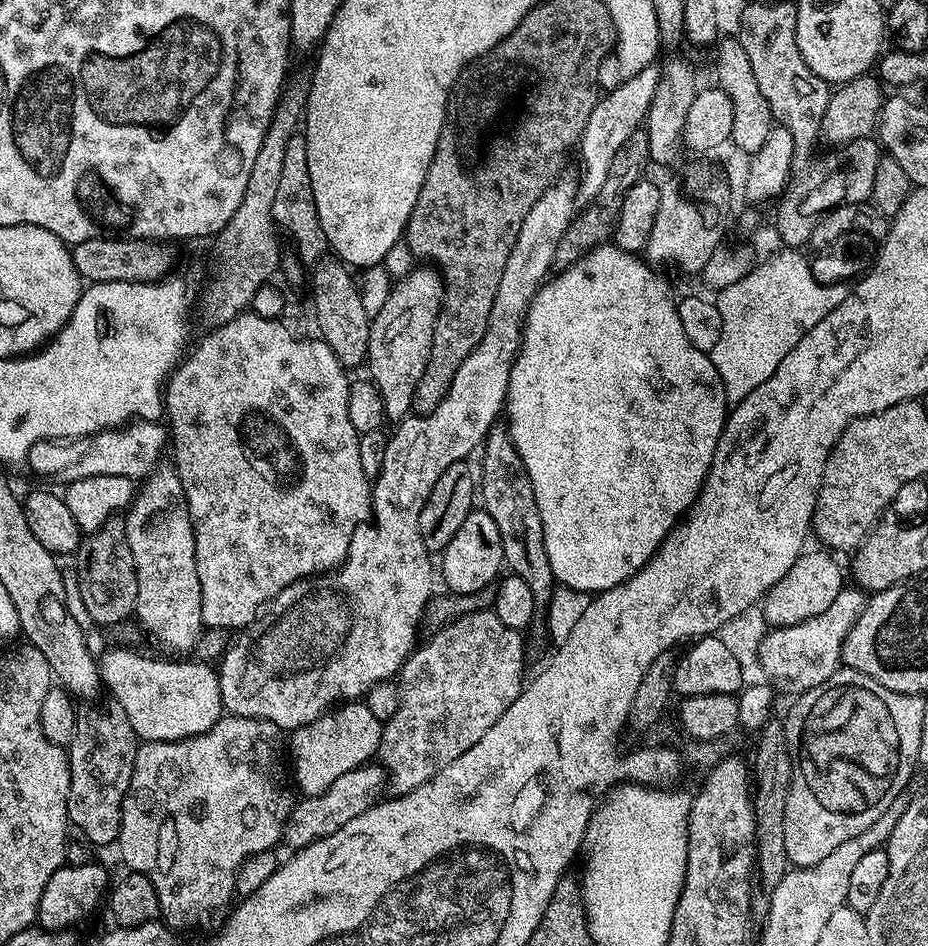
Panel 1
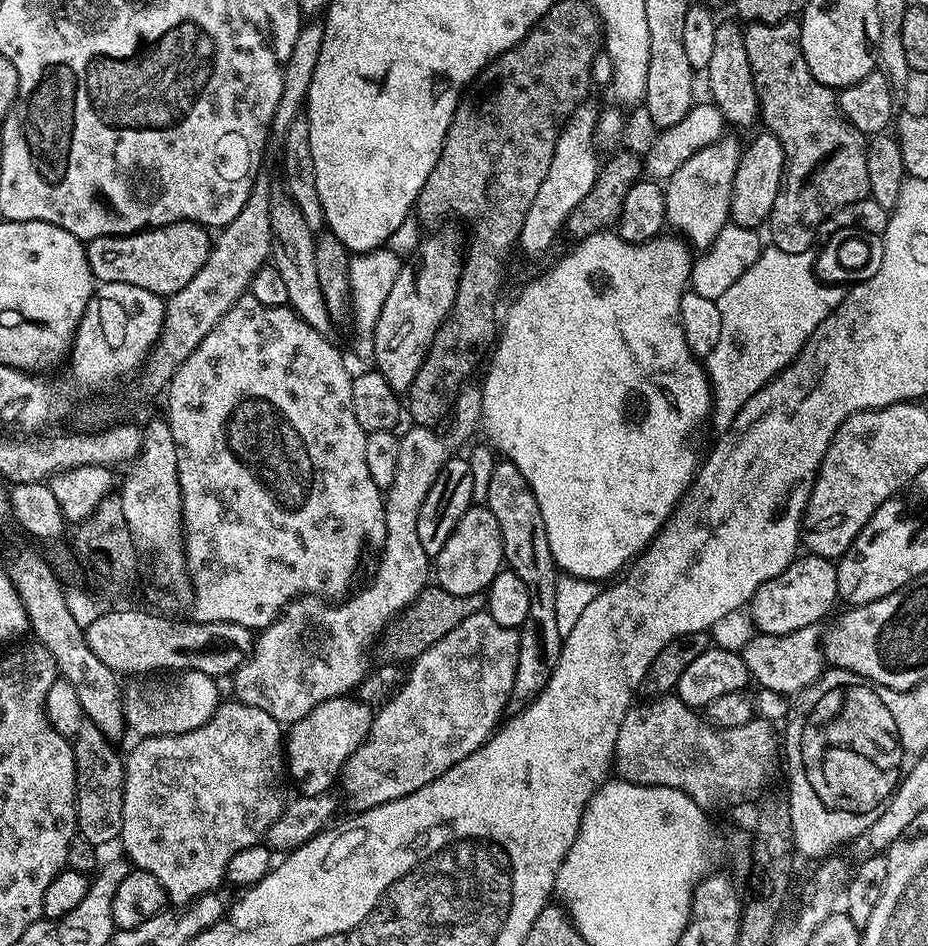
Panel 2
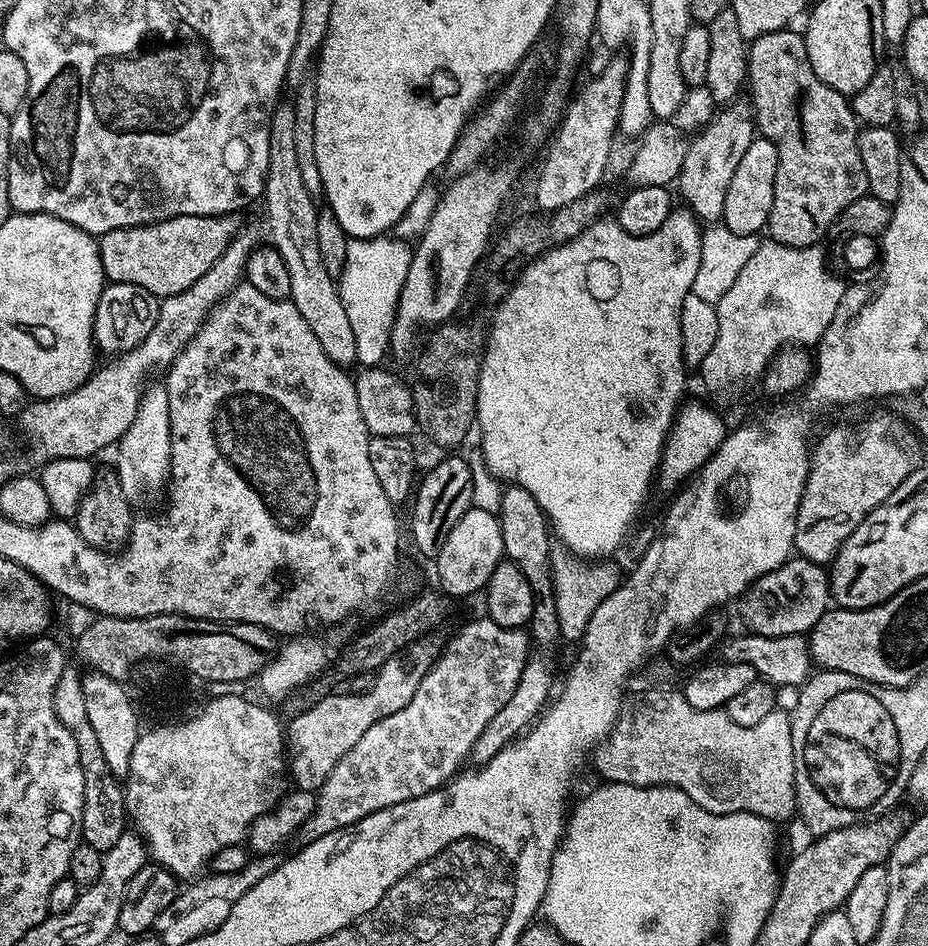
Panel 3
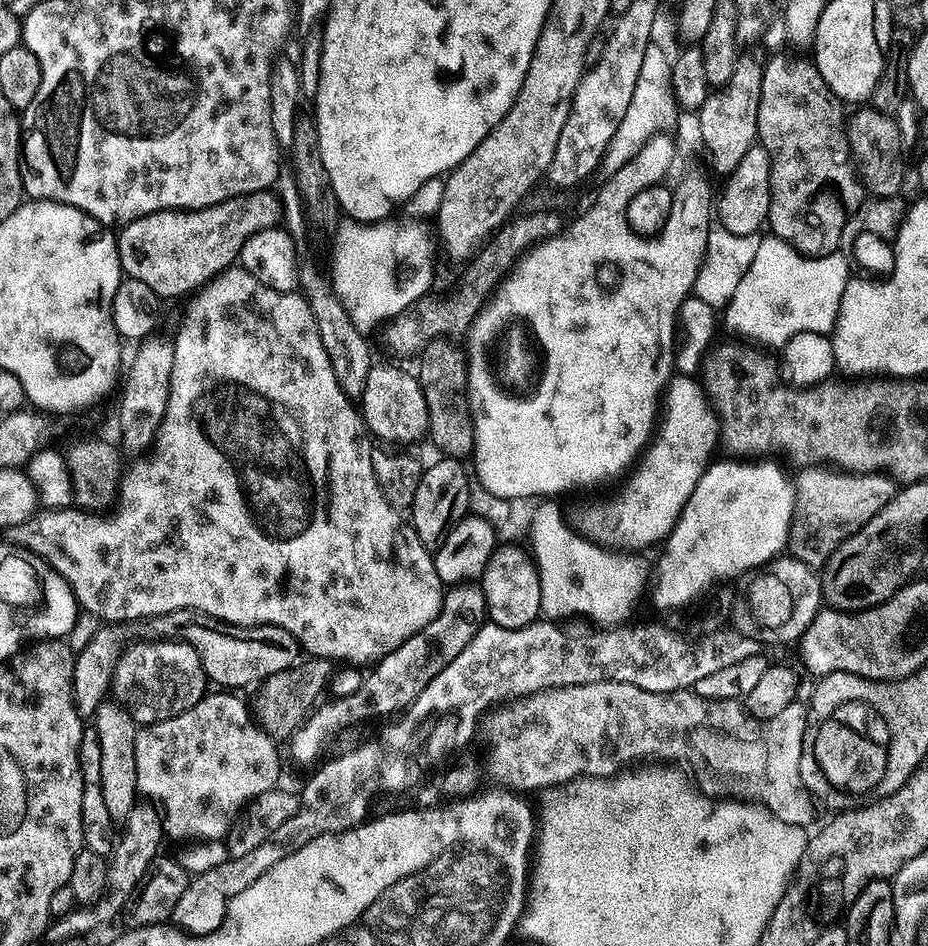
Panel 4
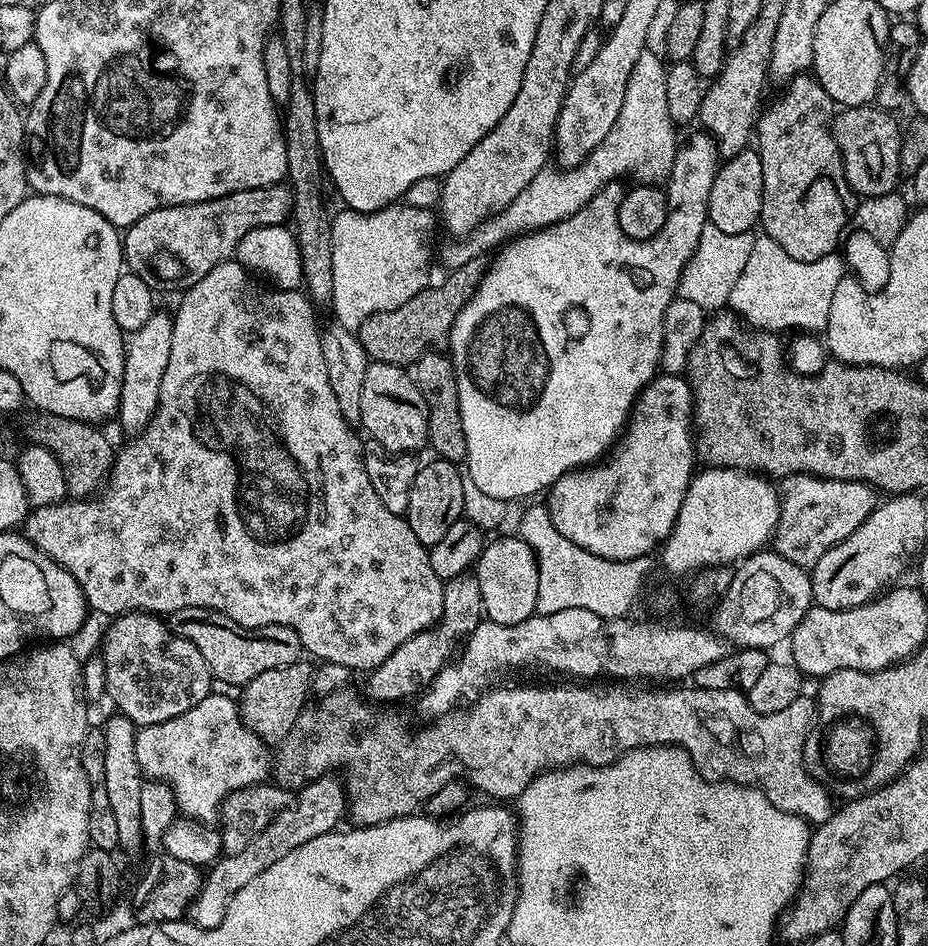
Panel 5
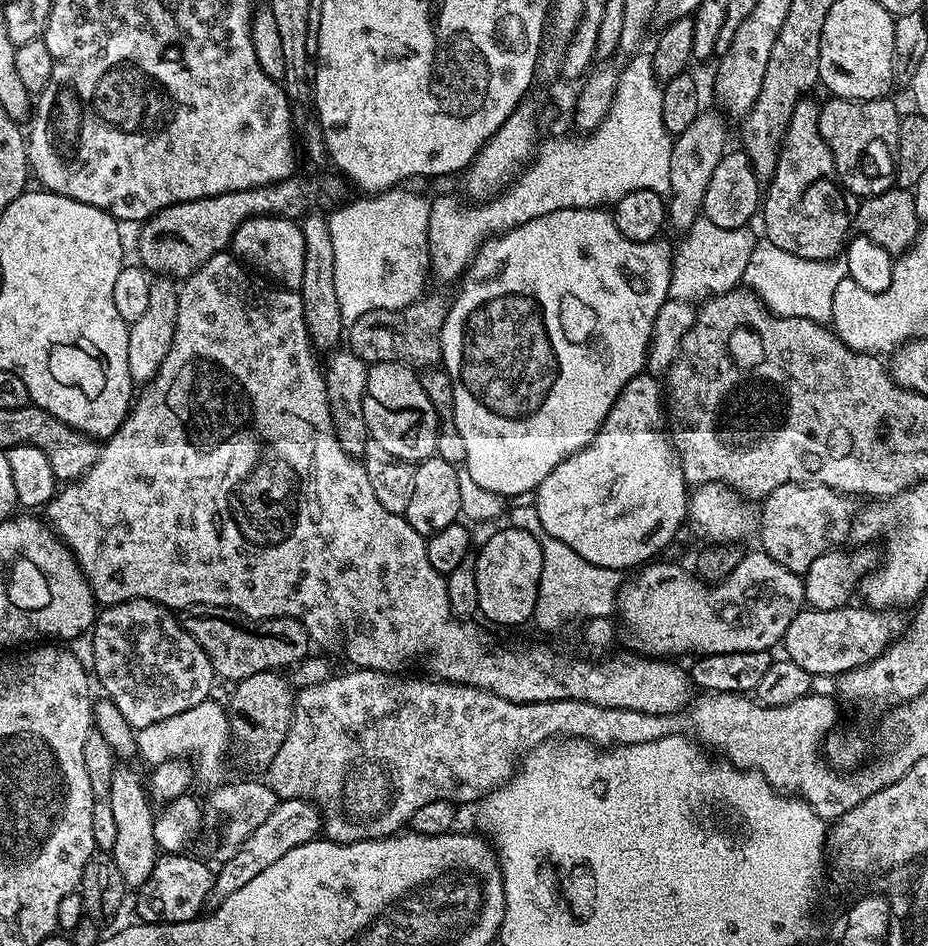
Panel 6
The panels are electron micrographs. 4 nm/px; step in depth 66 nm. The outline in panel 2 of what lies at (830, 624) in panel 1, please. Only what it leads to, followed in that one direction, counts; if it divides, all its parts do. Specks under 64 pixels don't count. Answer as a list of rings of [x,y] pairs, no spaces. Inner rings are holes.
[[[816,624],[802,626],[790,634],[768,636],[756,634],[743,648],[742,655],[749,677],[766,690],[777,691],[781,697],[792,698],[809,688],[826,671],[822,632]]]

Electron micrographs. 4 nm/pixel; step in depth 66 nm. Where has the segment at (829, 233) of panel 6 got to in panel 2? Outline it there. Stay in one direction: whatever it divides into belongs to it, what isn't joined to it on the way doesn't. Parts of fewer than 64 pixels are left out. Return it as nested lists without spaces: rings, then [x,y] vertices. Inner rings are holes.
[[[787,18],[779,20],[777,24],[762,24],[752,22],[744,28],[744,41],[746,42],[746,54],[750,58],[750,66],[754,74],[754,86],[758,90],[758,102],[760,103],[760,120],[763,127],[767,131],[772,132],[784,147],[784,177],[780,183],[778,190],[778,198],[774,198],[774,206],[770,210],[766,221],[766,229],[772,235],[771,243],[778,250],[786,250],[786,254],[798,254],[799,252],[807,252],[817,243],[818,233],[820,231],[820,223],[827,218],[831,212],[836,212],[840,208],[844,208],[850,202],[858,202],[865,199],[869,195],[868,187],[870,186],[870,170],[866,170],[866,154],[868,153],[868,140],[865,133],[859,132],[851,122],[849,122],[842,113],[840,113],[840,105],[838,96],[833,89],[828,88],[822,82],[818,82],[818,78],[814,78],[814,74],[810,74],[810,66],[806,66],[806,58],[802,54],[802,46],[800,45],[800,22],[796,18]]]

